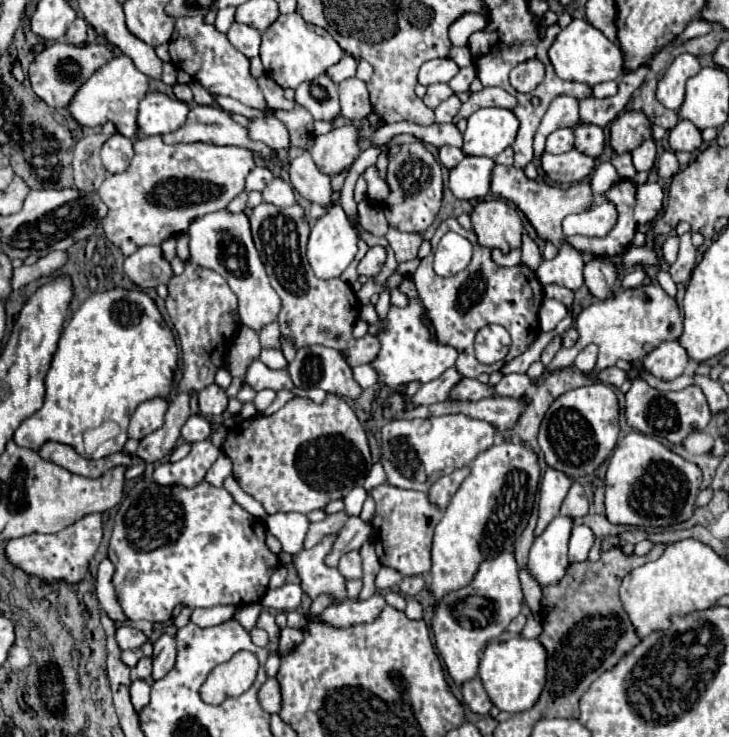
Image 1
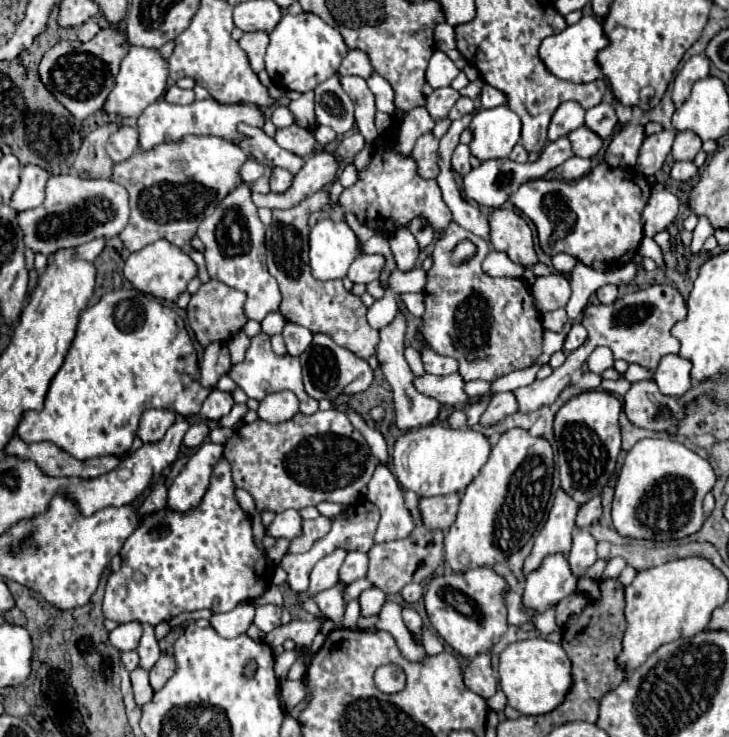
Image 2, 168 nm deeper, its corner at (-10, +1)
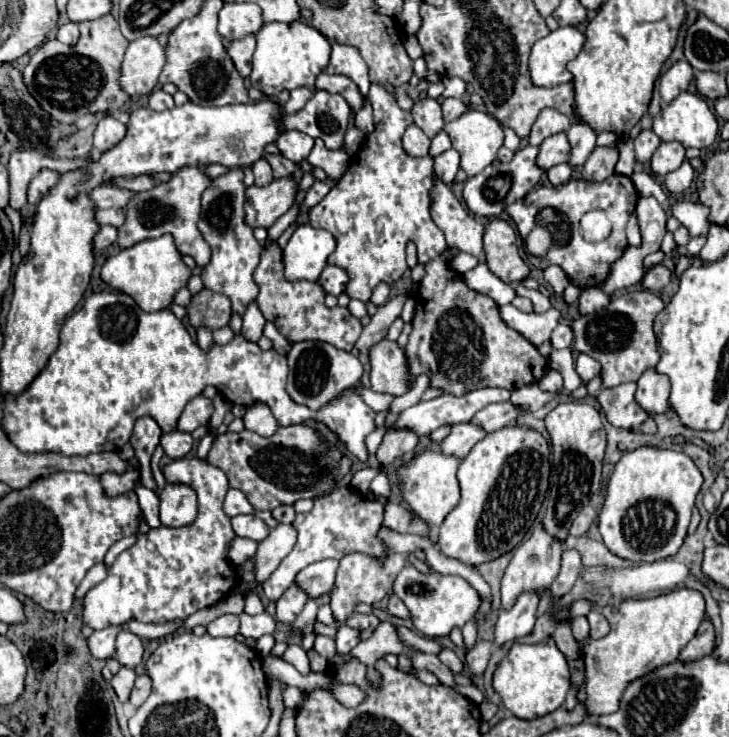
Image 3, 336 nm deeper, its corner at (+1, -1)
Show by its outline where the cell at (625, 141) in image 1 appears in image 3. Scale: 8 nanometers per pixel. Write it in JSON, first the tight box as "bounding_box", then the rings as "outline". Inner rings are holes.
{"bounding_box":[581,146,619,180],"outline":[[[597,146],[591,156],[587,158],[587,162],[583,164],[583,172],[581,178],[585,180],[605,180],[615,172],[619,160],[619,150],[617,148],[607,148],[607,146]]]}

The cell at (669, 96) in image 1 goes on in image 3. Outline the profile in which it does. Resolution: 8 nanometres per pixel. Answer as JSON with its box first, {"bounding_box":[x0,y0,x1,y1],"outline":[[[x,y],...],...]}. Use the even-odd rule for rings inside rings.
{"bounding_box":[661,60,695,104],"outline":[[[687,60],[675,62],[663,76],[661,76],[661,98],[669,104],[673,102],[695,78],[695,70]]]}

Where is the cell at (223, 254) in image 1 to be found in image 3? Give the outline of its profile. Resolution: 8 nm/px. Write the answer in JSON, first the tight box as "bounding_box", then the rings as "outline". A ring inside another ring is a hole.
{"bounding_box":[199,168,261,316],"outline":[[[233,168],[231,172],[213,178],[211,186],[203,192],[203,210],[199,218],[199,230],[205,242],[211,246],[211,260],[203,266],[201,278],[207,290],[225,294],[231,300],[231,308],[235,314],[243,316],[247,306],[257,300],[257,284],[253,280],[253,272],[259,264],[261,244],[253,236],[253,228],[245,224],[245,186],[243,186],[243,170]]]}

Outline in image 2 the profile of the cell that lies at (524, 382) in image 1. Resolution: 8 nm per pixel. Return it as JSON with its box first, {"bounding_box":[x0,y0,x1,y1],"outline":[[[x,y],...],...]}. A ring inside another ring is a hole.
{"bounding_box":[480,392,516,428],"outline":[[[512,392],[496,394],[496,396],[490,400],[486,412],[480,416],[480,426],[484,426],[484,428],[494,426],[494,424],[498,424],[500,420],[504,420],[506,416],[514,414],[514,412],[516,412],[516,398],[514,398],[514,394],[512,394]]]}

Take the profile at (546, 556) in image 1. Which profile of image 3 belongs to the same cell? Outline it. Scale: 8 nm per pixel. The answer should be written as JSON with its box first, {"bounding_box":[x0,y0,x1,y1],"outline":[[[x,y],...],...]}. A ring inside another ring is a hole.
{"bounding_box":[495,592,541,644],"outline":[[[523,592],[513,604],[513,608],[501,610],[495,624],[495,642],[503,644],[529,634],[537,618],[539,600],[541,592]]]}

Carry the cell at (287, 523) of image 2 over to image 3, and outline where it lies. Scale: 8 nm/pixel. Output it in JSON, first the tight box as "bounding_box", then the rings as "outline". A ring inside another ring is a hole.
{"bounding_box":[231,514,269,542],"outline":[[[251,514],[235,516],[235,518],[231,518],[231,524],[233,524],[233,530],[237,536],[251,538],[255,542],[261,542],[261,540],[265,540],[265,536],[269,536],[269,526],[261,518],[251,516]]]}

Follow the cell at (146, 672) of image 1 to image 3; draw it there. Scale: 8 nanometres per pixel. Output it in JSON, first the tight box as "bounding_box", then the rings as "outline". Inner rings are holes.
{"bounding_box":[115,630,143,668],"outline":[[[123,630],[119,632],[117,636],[117,652],[115,652],[115,658],[123,664],[123,666],[129,666],[129,668],[135,668],[141,660],[143,660],[143,644],[141,644],[141,638],[137,638],[135,634]]]}

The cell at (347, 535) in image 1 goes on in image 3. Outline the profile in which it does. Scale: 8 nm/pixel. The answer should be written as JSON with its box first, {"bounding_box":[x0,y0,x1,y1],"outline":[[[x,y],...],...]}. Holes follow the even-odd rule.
{"bounding_box":[277,584,309,624],"outline":[[[293,584],[279,600],[277,600],[277,620],[281,620],[283,624],[291,624],[295,622],[295,618],[301,614],[305,602],[309,600],[309,596],[305,596],[305,590],[299,588],[297,584]]]}

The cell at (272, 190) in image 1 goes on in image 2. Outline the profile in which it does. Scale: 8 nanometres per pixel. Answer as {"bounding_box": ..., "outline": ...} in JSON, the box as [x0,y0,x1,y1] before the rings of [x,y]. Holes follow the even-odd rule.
{"bounding_box":[270,168,292,192],"outline":[[[272,168],[272,176],[270,176],[270,190],[272,192],[284,192],[284,190],[288,190],[290,184],[292,184],[292,174],[288,174],[288,170]]]}

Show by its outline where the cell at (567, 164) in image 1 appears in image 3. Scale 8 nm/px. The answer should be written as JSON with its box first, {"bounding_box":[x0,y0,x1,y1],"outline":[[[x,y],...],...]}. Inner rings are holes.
{"bounding_box":[547,162,573,186],"outline":[[[563,162],[563,164],[555,164],[553,168],[549,168],[547,176],[553,186],[561,186],[571,178],[571,172],[573,172],[573,168],[567,162]]]}

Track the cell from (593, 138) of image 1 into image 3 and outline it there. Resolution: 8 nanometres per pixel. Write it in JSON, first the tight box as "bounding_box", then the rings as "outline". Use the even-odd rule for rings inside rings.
{"bounding_box":[537,132,571,170],"outline":[[[559,132],[559,134],[549,136],[547,140],[543,140],[543,144],[539,148],[541,148],[541,152],[537,156],[537,164],[543,170],[549,170],[551,166],[555,166],[559,162],[567,162],[569,160],[571,144],[569,144],[565,132]]]}

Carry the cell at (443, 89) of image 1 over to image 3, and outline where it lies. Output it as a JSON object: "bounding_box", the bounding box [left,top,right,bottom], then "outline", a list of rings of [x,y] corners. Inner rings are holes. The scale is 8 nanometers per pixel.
{"bounding_box":[413,96,443,138],"outline":[[[423,96],[413,106],[413,122],[429,136],[433,138],[437,132],[443,130],[443,116],[441,116],[441,104],[433,98]]]}

